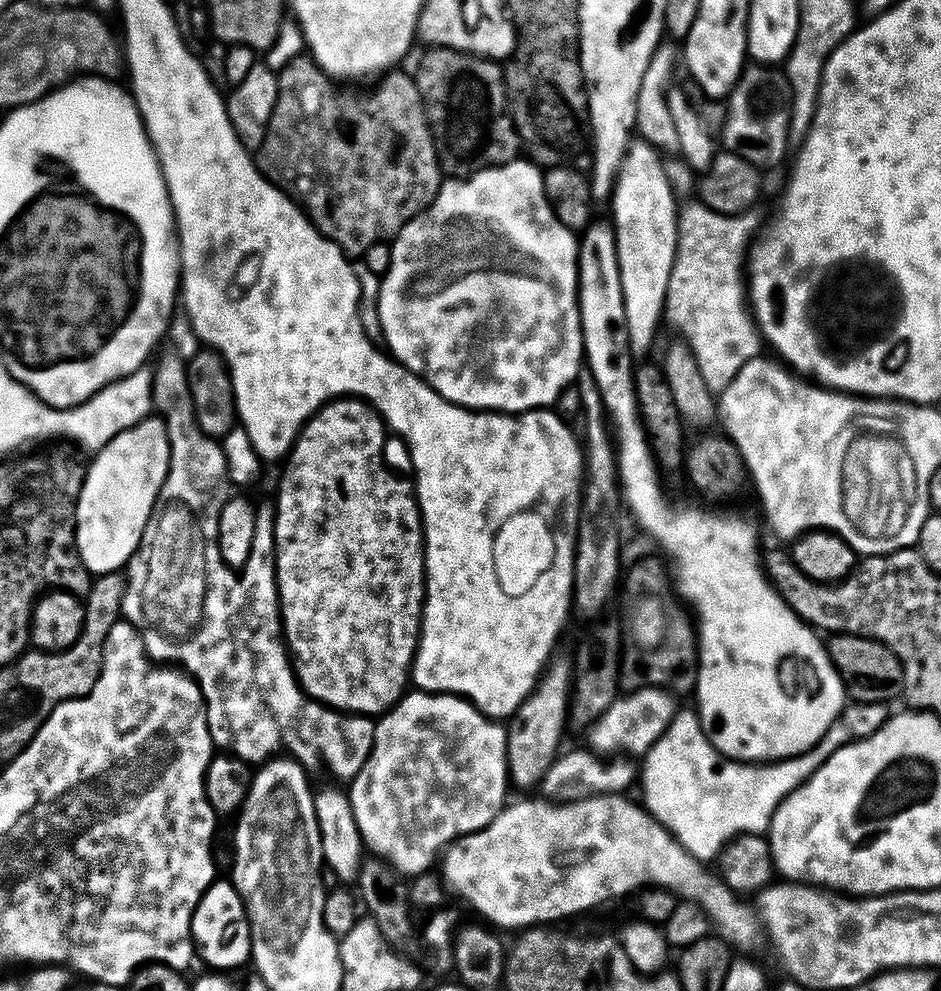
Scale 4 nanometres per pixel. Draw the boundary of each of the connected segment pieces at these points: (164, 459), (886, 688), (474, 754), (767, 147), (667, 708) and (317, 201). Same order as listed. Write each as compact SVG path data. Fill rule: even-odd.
M149 414L136 424L122 430L112 440L106 442L103 449L96 453L90 466L88 488L82 489L80 500L80 548L83 560L97 568L101 574L123 569L132 557L133 551L140 546L140 533L152 516L162 482L170 466L170 442L168 431L159 415Z
M837 632L827 639L826 651L853 701L865 704L892 702L895 696L903 693L904 671L900 659L883 642L871 640L868 636L856 636L853 632Z
M436 690L409 691L400 697L397 704L392 705L387 712L383 713L375 721L376 729L374 730L370 754L366 758L362 770L358 770L358 774L352 777L346 788L349 804L353 810L354 822L357 823L360 837L363 840L363 847L373 857L379 858L381 861L391 865L400 876L401 874L406 876L405 878L413 878L420 873L429 871L433 867L431 865L432 859L436 855L437 859L457 837L487 827L500 810L504 808L506 804L504 791L510 788L510 777L508 774L508 733L505 725L500 722L492 725L485 723L484 720L481 720L480 716L476 716L474 711L475 706L472 705L472 701L465 700L461 695L454 695L451 700L436 700L439 694L440 692Z
M764 62L749 63L742 69L736 85L726 97L728 113L724 116L723 147L750 162L758 170L782 163L784 155L790 152L788 127L791 96L788 78L779 67Z
M647 686L637 692L617 695L616 701L587 729L586 735L597 753L643 755L654 741L672 725L678 711L677 697L667 687Z
M300 54L289 59L289 64L284 69L279 69L276 77L278 96L274 102L274 110L270 114L268 129L264 140L258 149L258 167L261 174L271 184L276 185L280 191L287 194L293 202L300 207L301 212L308 217L308 221L319 230L327 240L332 240L344 251L349 258L360 258L367 248L375 246L379 240L391 241L396 231L404 225L407 220L414 218L431 204L432 199L438 194L442 183L440 171L440 160L436 157L436 141L432 138L432 129L428 126L428 115L424 113L424 103L418 94L418 86L411 75L408 76L401 70L392 70L383 77L384 80L369 96L359 96L356 92L339 92L333 81L322 71L316 61L307 55Z

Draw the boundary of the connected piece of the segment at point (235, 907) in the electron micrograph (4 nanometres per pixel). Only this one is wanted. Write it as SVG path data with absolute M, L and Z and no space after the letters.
M217 878L202 894L192 915L191 939L196 940L196 948L201 958L216 970L234 968L246 964L251 957L252 931L248 925L248 915L244 900L227 879Z

